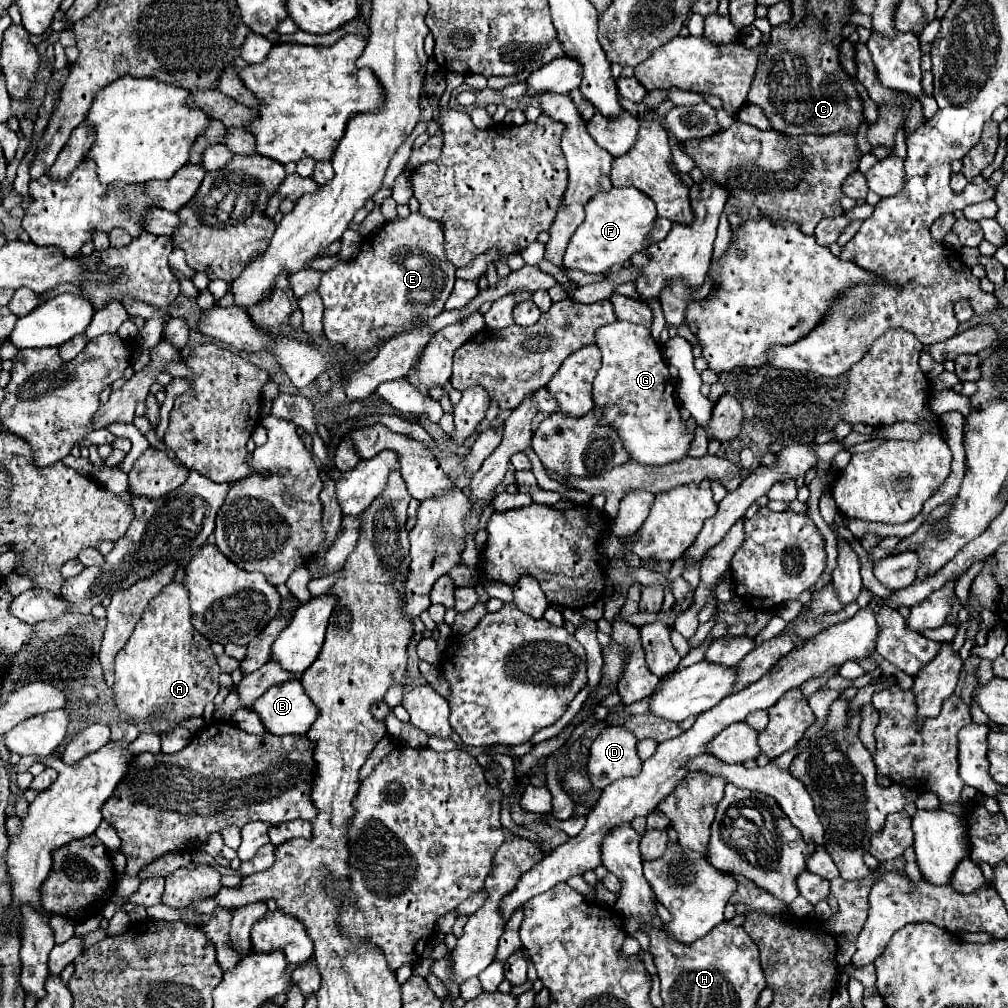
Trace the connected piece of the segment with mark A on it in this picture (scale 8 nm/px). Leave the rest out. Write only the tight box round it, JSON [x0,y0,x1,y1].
[115,582,221,732]

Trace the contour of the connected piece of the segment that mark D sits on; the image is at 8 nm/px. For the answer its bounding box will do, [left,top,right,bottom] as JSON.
[587,726,641,790]

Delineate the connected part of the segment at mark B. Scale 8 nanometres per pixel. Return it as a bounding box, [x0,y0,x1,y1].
[253,680,319,736]

